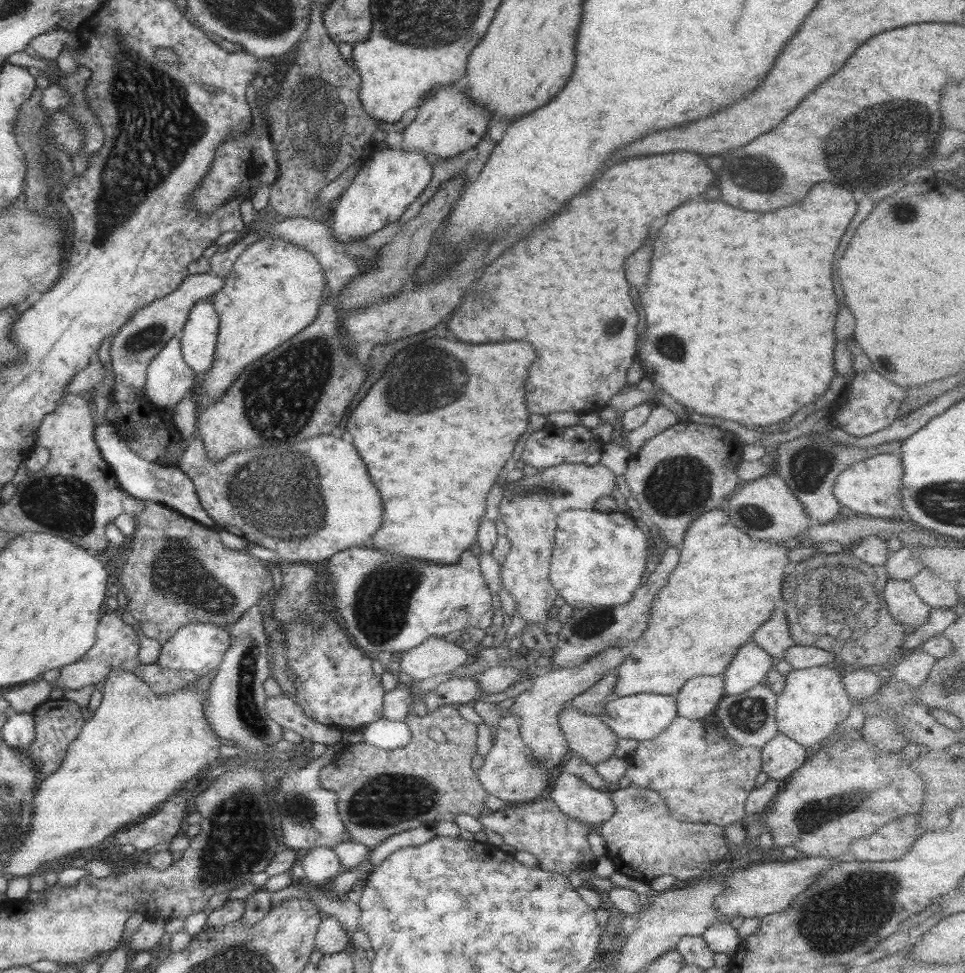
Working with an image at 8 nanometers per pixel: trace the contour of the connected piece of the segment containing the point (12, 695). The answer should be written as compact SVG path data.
M39 678L34 682L25 683L26 686L16 688L16 690L4 690L2 698L8 700L9 706L14 708L16 713L32 713L43 702L49 699L50 691L54 686L44 678Z

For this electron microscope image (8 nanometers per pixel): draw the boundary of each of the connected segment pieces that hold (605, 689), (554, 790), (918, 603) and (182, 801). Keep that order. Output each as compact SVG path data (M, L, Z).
M613 671L610 674L603 675L603 677L585 690L582 694L578 694L572 700L565 702L565 708L577 708L582 712L598 715L605 710L605 704L612 700L613 692L617 676Z
M560 771L550 784L548 798L562 814L598 827L615 812L608 790L592 788L578 776Z
M889 579L885 584L883 600L897 623L913 626L915 630L928 623L932 607L918 596L910 581Z
M181 793L174 795L166 803L160 805L159 810L142 818L142 821L144 819L144 822L139 822L136 827L132 827L126 831L116 832L114 835L116 835L117 844L122 847L125 846L125 848L128 849L131 846L134 846L137 850L148 850L148 848L152 848L153 846L156 846L156 844L171 842L179 830L179 826L184 822L184 810L187 801L188 798Z

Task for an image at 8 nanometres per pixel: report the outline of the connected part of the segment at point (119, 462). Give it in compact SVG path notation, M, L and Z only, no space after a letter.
M96 423L93 433L102 458L109 464L119 485L128 494L142 500L156 501L179 512L182 516L195 520L202 527L218 532L213 518L202 508L194 483L182 472L182 469L174 464L163 464L139 457L110 423Z

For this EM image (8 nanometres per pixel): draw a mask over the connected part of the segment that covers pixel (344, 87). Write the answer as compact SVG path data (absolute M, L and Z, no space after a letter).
M318 7L311 8L310 24L304 38L295 46L296 58L288 70L277 98L268 104L271 139L277 148L279 177L273 182L270 193L270 208L282 217L306 217L323 221L331 214L326 205L317 205L317 194L329 185L341 172L352 166L363 156L376 152L376 141L372 138L379 131L378 120L372 118L359 99L360 75L349 60L339 53L337 44L330 38L323 23L323 13Z

